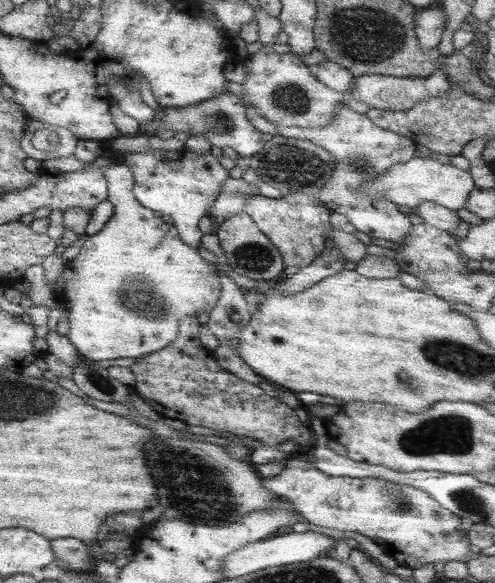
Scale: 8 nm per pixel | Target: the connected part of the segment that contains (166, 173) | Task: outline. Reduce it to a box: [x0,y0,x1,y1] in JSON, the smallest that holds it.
[116,143,228,246]

